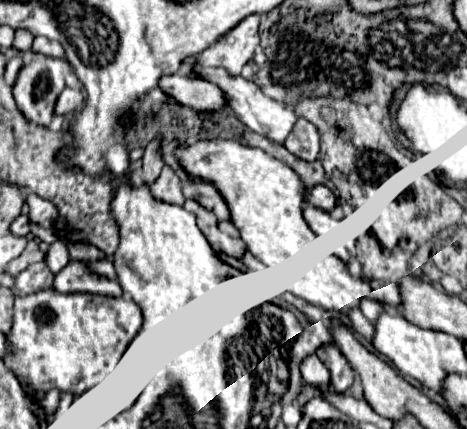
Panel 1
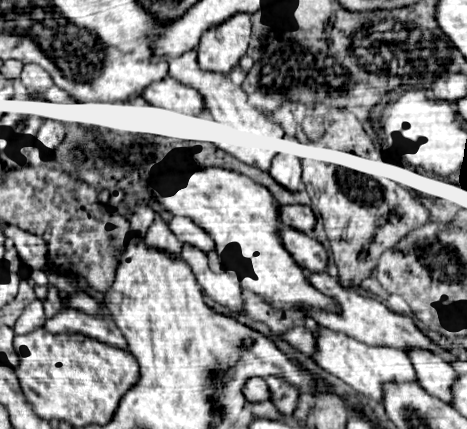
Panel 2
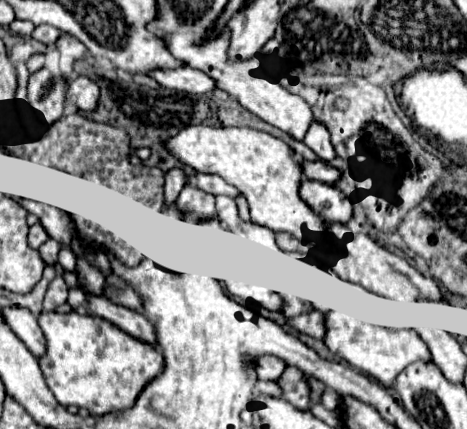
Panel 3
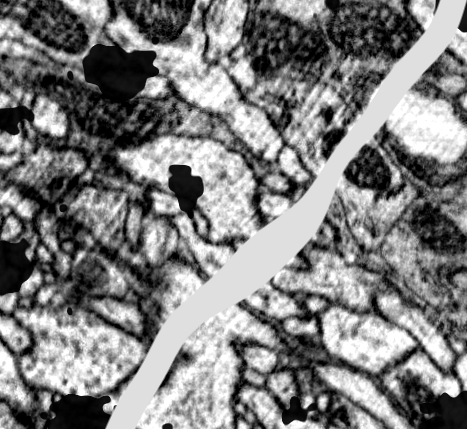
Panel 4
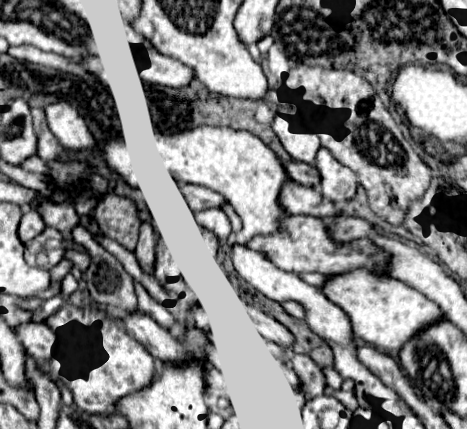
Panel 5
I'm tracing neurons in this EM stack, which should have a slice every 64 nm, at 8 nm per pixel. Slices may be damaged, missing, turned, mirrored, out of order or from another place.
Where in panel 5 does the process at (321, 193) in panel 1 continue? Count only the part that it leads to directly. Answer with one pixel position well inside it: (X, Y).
(303, 174)

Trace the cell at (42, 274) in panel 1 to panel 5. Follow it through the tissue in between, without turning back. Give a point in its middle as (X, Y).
(57, 274)

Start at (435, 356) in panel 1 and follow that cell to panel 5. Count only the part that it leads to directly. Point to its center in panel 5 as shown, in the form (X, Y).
(390, 317)

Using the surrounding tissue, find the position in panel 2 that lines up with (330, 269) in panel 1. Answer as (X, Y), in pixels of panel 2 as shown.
(305, 282)

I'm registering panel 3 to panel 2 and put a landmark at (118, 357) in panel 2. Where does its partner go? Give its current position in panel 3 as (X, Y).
(139, 341)

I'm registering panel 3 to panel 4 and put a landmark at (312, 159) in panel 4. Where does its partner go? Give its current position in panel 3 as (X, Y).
(341, 143)

